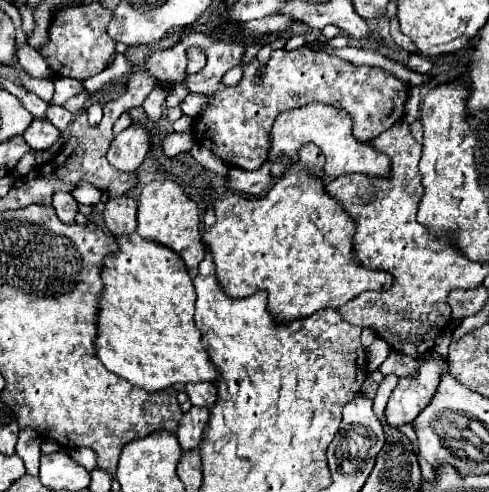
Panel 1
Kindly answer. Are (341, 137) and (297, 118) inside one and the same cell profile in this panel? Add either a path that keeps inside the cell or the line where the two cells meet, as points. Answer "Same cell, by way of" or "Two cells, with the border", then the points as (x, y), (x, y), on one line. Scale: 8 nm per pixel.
Same cell, by way of (302, 129)

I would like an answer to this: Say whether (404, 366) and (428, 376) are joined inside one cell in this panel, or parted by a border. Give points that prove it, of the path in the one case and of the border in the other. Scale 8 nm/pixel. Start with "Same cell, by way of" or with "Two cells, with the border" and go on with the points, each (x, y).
Two cells, with the border (399, 378), (412, 376), (416, 377), (418, 375), (418, 372), (420, 371), (420, 360)

